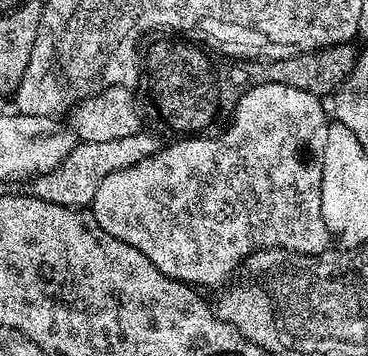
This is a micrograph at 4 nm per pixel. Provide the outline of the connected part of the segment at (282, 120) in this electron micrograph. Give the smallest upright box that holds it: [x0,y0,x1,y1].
[92,84,332,286]

